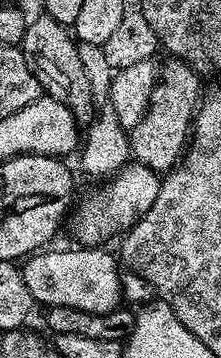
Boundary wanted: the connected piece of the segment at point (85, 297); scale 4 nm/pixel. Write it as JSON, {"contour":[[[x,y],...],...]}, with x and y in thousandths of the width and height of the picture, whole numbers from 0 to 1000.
{"contour":[[[335,687],[290,704],[231,704],[235,698],[181,698],[109,723],[95,757],[113,777],[113,799],[131,799],[131,821],[149,821],[163,852],[253,860],[258,855],[312,855],[330,866],[385,866],[403,877],[475,877],[543,858],[557,830],[557,785],[548,749],[520,726],[480,704],[466,687]]]}

